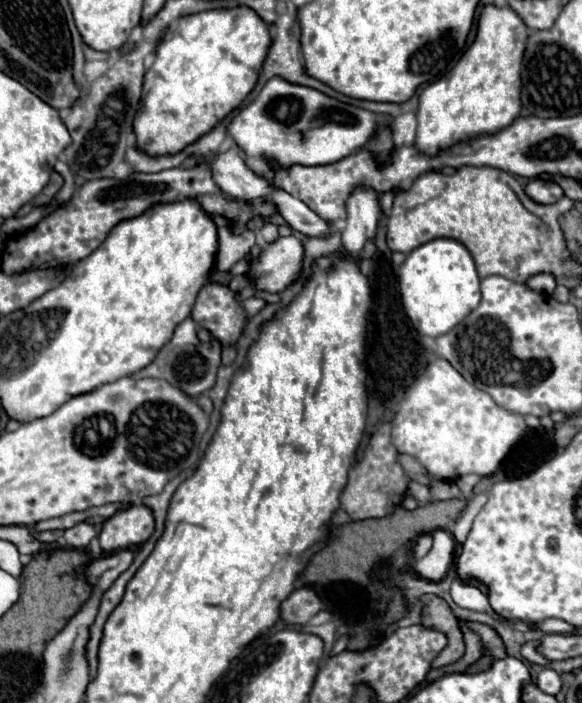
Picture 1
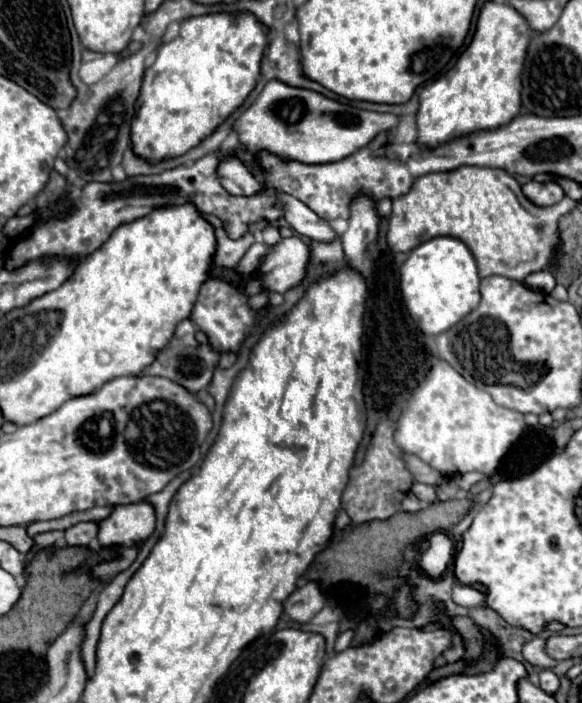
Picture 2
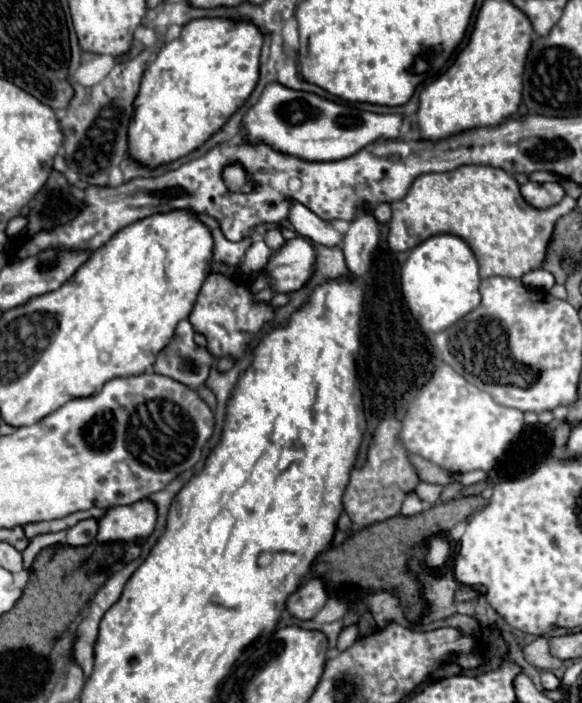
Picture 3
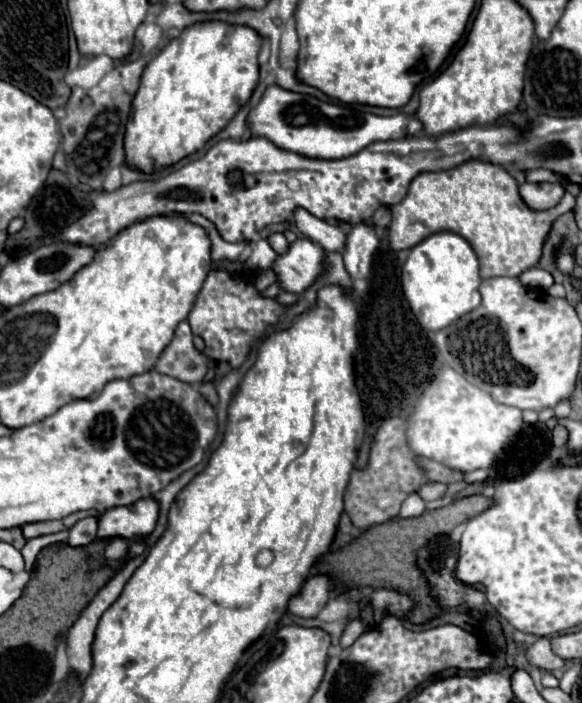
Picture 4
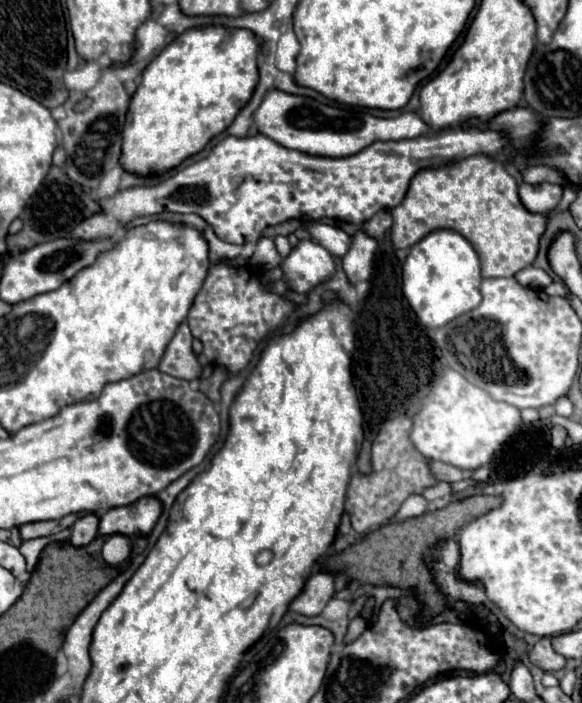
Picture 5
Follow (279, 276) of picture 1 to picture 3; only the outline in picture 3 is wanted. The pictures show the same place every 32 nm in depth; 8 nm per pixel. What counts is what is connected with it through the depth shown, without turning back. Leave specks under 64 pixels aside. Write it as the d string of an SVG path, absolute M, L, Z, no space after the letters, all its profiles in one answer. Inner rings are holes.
M306 238L286 240L286 244L274 252L266 272L272 278L272 286L278 292L296 292L308 284L318 260L316 246Z

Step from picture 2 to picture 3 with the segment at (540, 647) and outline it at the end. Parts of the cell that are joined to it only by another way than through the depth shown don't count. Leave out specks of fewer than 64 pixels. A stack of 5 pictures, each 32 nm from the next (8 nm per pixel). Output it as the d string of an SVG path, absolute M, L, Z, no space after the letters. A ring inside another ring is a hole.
M540 636L540 638L536 638L532 644L528 644L528 646L524 648L524 656L526 656L526 660L528 660L532 666L536 666L536 668L540 668L540 670L556 670L556 668L562 666L562 660L550 654L548 638L544 638L544 636Z

